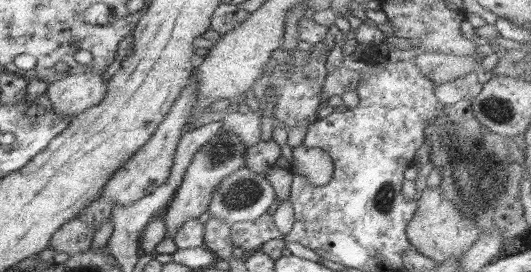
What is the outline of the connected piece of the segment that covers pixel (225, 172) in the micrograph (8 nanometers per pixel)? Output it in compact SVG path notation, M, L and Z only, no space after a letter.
M220 130L218 135L208 141L191 160L189 168L183 177L181 186L174 194L173 200L163 210L167 235L175 236L183 224L191 219L198 219L203 213L208 212L213 191L221 185L221 181L226 179L237 169L246 166L245 153L246 145L236 134Z

